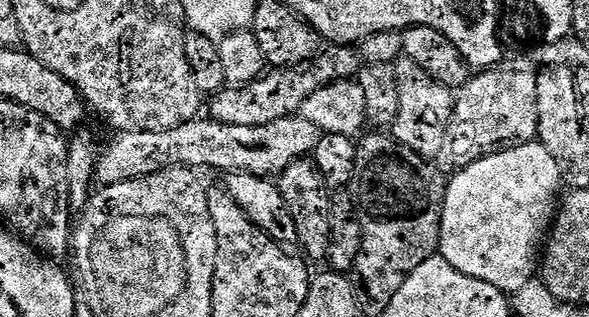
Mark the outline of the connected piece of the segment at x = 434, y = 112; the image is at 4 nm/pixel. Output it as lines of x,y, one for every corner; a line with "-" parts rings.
402,55
396,60
398,74
398,94
400,109
396,121
390,125
390,134
402,146
410,146
414,154
429,158
439,157
443,144
446,143
446,130
452,121
452,111
456,105
453,89
442,86
442,82
434,82
418,62
409,56

